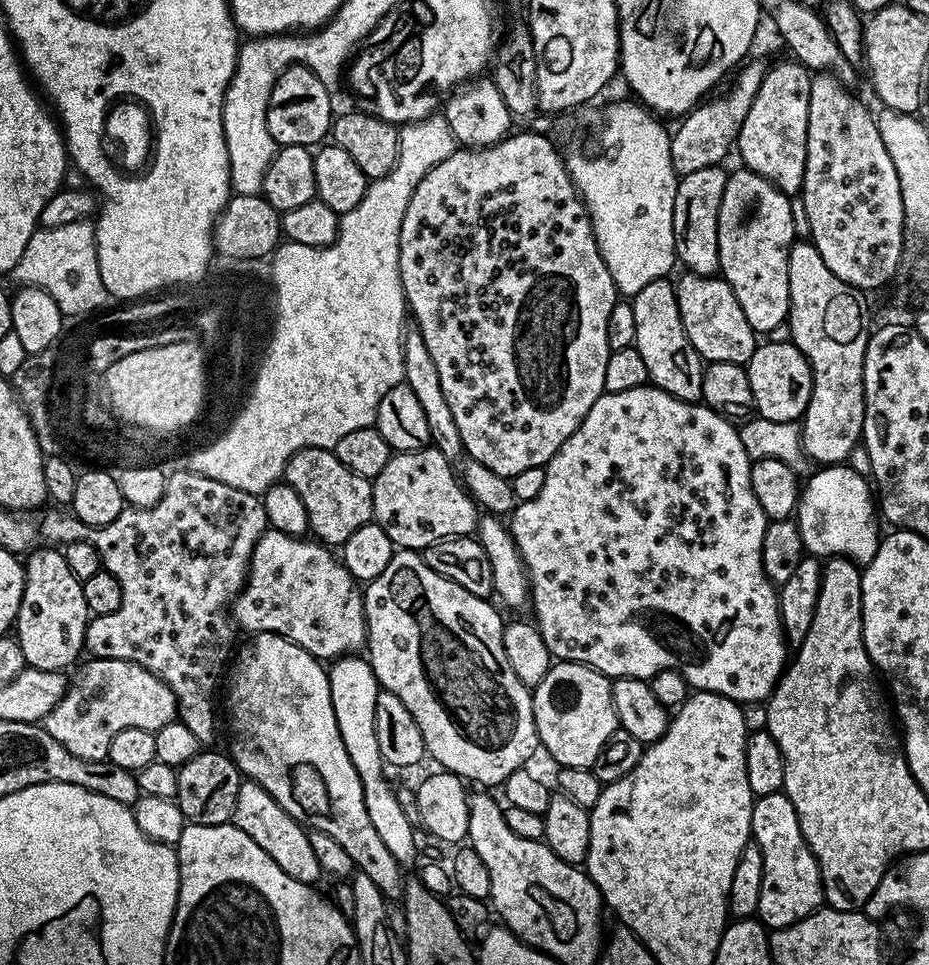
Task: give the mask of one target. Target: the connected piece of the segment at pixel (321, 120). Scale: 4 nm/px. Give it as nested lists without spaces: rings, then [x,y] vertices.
[[[292,64],[280,72],[267,110],[267,129],[279,147],[302,145],[312,148],[329,135],[334,119],[330,92],[329,85],[305,64]]]

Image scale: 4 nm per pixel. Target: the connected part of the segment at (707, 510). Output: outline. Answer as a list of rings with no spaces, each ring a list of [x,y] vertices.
[[[655,386],[605,392],[590,406],[578,430],[548,459],[542,490],[529,501],[519,501],[510,514],[510,531],[528,571],[530,609],[536,615],[534,623],[542,634],[542,642],[546,642],[557,661],[585,664],[609,678],[633,676],[646,681],[662,670],[678,670],[686,678],[689,689],[722,694],[741,706],[764,702],[771,696],[789,663],[790,648],[780,625],[777,589],[768,581],[762,566],[762,538],[769,519],[762,506],[758,506],[758,498],[754,498],[750,486],[752,461],[743,449],[739,432],[737,425],[719,416],[707,404],[679,400]]]

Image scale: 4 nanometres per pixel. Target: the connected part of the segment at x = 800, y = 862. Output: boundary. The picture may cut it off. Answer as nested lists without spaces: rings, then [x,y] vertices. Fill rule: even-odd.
[[[783,791],[755,797],[751,839],[762,850],[762,894],[758,897],[756,916],[765,928],[790,926],[825,903],[818,862],[802,838],[794,802]]]

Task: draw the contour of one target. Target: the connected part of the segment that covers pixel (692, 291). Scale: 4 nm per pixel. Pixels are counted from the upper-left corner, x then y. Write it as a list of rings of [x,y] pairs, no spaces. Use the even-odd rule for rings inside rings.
[[[684,274],[681,280],[675,281],[675,285],[678,310],[682,314],[686,338],[690,338],[701,360],[747,365],[756,349],[758,334],[750,326],[750,322],[746,322],[746,314],[742,314],[742,306],[738,306],[738,298],[734,298],[732,287],[719,275],[691,274]]]

